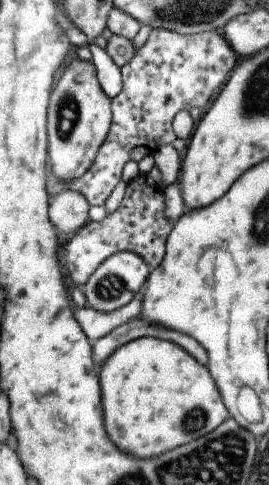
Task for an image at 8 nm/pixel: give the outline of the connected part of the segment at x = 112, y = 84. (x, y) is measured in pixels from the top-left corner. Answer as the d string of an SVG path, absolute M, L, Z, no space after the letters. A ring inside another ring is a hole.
M88 40L88 44L90 44L88 52L92 54L92 66L96 70L96 78L98 78L100 90L108 96L108 100L112 100L122 90L120 70L110 60L110 56L106 56L106 52L94 44L94 40Z

